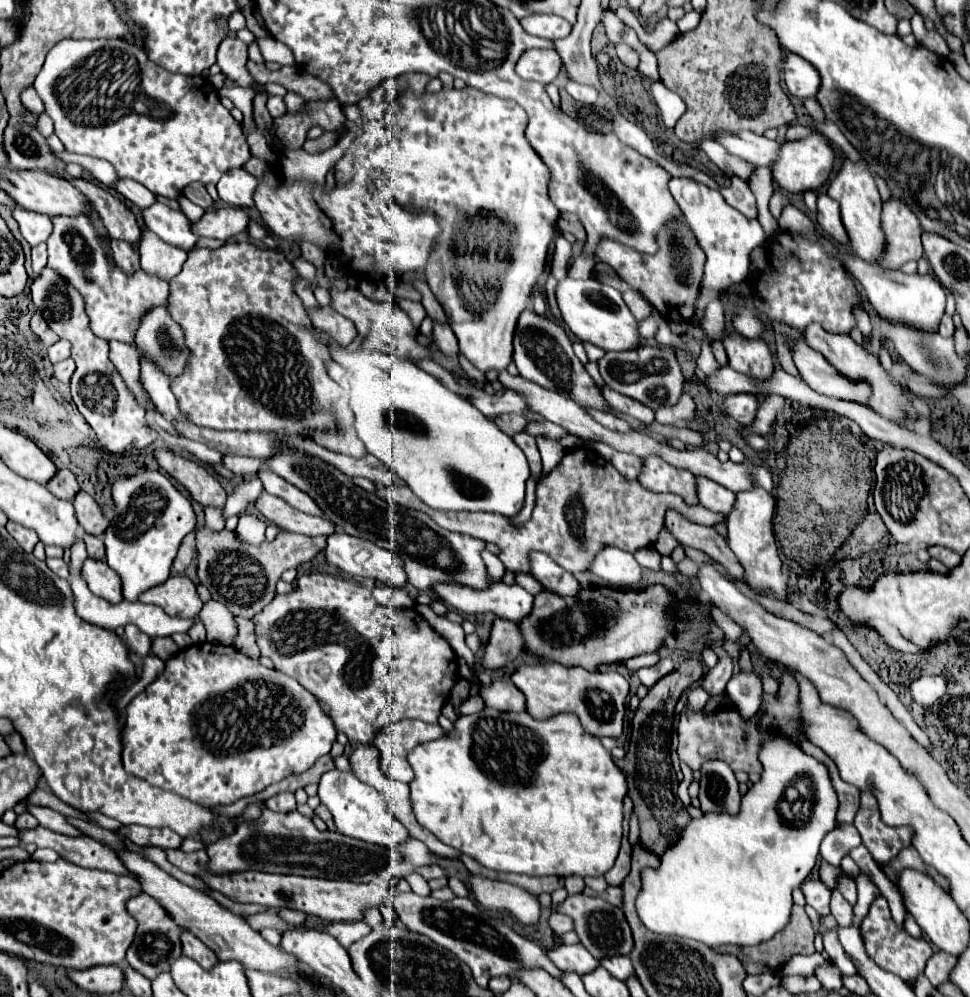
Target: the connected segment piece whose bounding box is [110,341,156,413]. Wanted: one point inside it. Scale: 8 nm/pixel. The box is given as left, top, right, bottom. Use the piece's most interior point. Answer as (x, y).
(122, 355)

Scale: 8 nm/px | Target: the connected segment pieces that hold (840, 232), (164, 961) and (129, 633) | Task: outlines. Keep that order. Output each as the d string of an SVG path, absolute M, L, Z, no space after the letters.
M820 193L818 195L818 225L820 225L820 231L830 237L832 241L840 243L840 245L846 245L848 243L848 237L846 237L846 229L838 217L838 203L834 199L830 199L826 193Z
M144 893L132 897L126 903L126 909L138 921L136 937L126 953L126 961L130 963L130 967L134 967L138 973L142 973L148 979L154 979L164 971L170 971L170 965L182 955L182 945L180 945L182 931L178 929L178 925L174 925L170 917L166 917L166 913L162 913L162 909L158 909L158 905L154 905L154 901L150 901L150 897L146 897Z
M126 625L126 643L128 647L138 653L140 657L146 657L150 653L150 637L146 633L142 633L136 625Z

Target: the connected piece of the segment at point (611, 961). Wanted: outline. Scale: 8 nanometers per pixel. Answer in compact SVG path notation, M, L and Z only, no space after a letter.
M604 957L600 961L600 965L604 969L608 969L620 981L626 981L626 977L630 977L630 973L634 973L630 957Z

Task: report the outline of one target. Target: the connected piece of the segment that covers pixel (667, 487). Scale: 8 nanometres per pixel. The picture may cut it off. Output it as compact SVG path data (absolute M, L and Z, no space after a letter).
M648 457L638 477L642 487L654 493L676 493L690 505L698 503L694 493L694 479L696 477L690 471L666 465L664 461L658 461L658 457Z

